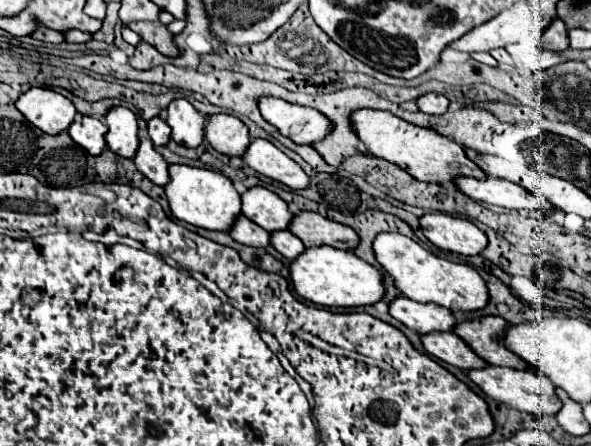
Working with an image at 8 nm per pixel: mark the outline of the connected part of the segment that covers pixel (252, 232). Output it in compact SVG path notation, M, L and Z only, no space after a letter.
M238 215L236 221L232 223L228 235L242 243L242 245L250 245L250 247L266 247L270 245L270 233L266 233L260 225L254 225L254 221L250 221L244 215Z

